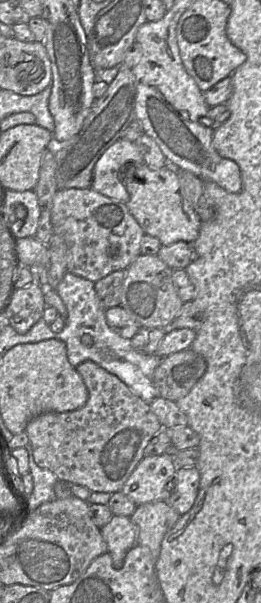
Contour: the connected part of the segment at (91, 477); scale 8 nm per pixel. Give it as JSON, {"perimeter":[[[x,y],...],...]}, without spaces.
{"perimeter":[[[84,361],[76,370],[87,387],[88,400],[80,409],[42,413],[28,422],[25,432],[33,449],[34,460],[40,468],[53,472],[58,480],[84,486],[91,492],[119,492],[143,459],[150,440],[162,430],[162,424],[148,403],[135,395],[117,376],[95,362]]]}

